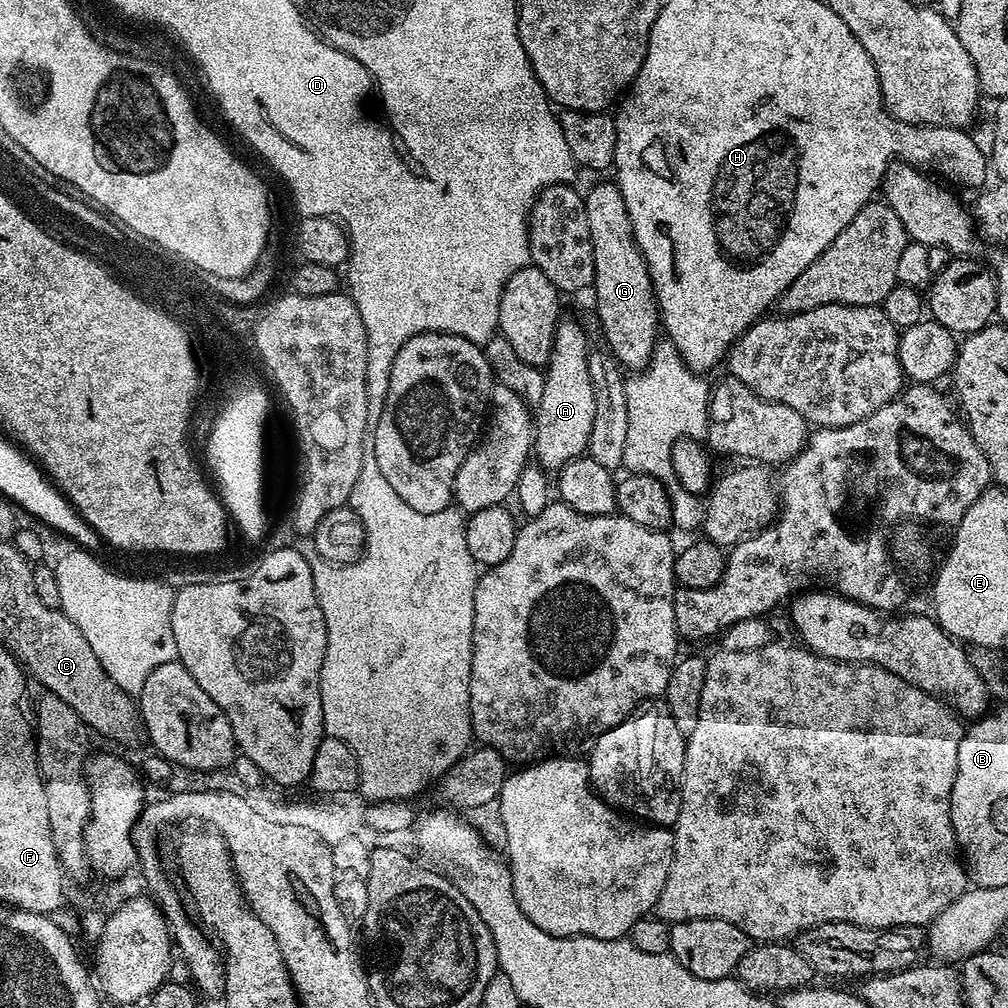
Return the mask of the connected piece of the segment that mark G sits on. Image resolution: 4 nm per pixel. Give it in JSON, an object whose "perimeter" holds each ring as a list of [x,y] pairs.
{"perimeter":[[[614,182],[594,185],[583,193],[583,198],[594,250],[592,288],[596,292],[596,316],[600,319],[600,332],[608,343],[607,351],[621,369],[647,368],[662,332],[660,307],[656,304],[656,291],[652,289],[648,267],[632,233],[626,202]]]}

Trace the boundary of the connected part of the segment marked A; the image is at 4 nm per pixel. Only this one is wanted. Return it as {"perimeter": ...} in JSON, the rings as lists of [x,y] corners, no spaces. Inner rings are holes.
{"perimeter":[[[561,319],[554,330],[552,349],[546,367],[543,369],[545,385],[542,400],[534,408],[534,460],[545,470],[559,470],[576,456],[585,455],[590,442],[590,430],[594,423],[594,385],[590,380],[588,356],[590,345],[584,328],[576,320]]]}

